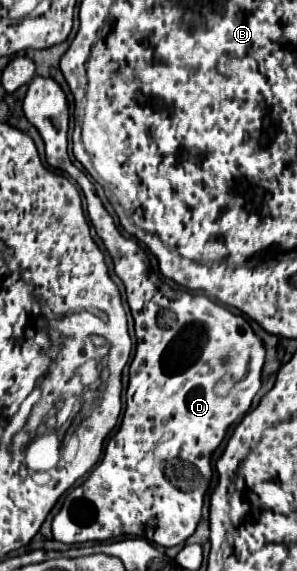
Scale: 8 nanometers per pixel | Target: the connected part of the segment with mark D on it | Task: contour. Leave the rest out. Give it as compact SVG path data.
M35 76L31 80L23 102L23 112L45 142L47 164L63 170L81 186L87 198L91 224L113 258L115 274L125 284L127 304L131 308L131 316L135 318L137 336L137 352L129 366L129 386L125 392L125 414L121 426L109 440L101 464L97 464L89 478L63 500L61 510L53 518L53 538L63 544L83 544L103 542L119 536L139 536L165 548L183 544L195 532L201 520L203 496L211 482L211 454L221 444L227 428L239 416L245 416L251 400L261 388L261 368L265 362L263 342L253 334L243 316L231 314L227 308L211 302L203 294L191 294L165 286L149 270L149 260L143 248L135 240L121 236L113 218L95 194L91 180L69 160L69 106L65 92L53 78Z

